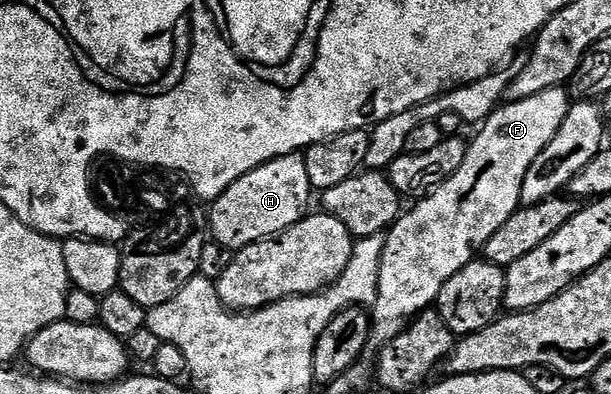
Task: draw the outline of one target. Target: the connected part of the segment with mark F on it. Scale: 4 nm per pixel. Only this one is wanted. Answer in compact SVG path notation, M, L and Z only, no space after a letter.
M566 86L554 87L553 89L545 89L545 93L533 93L533 97L525 97L516 103L504 102L496 107L487 120L478 128L479 131L475 135L475 140L470 140L467 152L465 153L465 161L461 161L461 169L457 169L457 173L453 173L453 177L449 177L439 187L431 190L429 195L423 196L414 204L412 211L404 210L399 218L391 224L386 232L387 240L385 241L385 249L381 257L381 269L379 270L379 284L377 285L377 297L369 308L369 318L371 320L371 332L367 338L366 354L371 357L378 356L385 345L389 345L389 341L393 341L393 337L397 337L397 333L404 331L415 316L420 315L422 311L428 310L438 300L441 289L445 285L445 281L449 281L449 277L453 277L453 273L457 273L465 265L469 265L482 252L485 241L489 241L489 237L493 237L493 233L497 233L497 229L501 229L501 225L505 225L505 221L509 221L509 217L513 217L513 213L518 211L521 204L521 185L525 173L529 169L529 165L533 165L533 161L537 161L537 157L541 153L541 149L545 149L545 145L549 145L549 141L553 141L553 137L557 133L557 129L561 129L561 121L565 121L565 117L569 113L573 99L569 94Z

